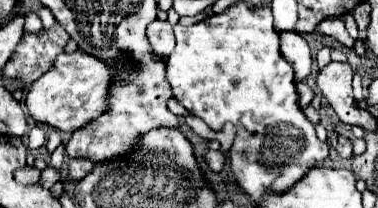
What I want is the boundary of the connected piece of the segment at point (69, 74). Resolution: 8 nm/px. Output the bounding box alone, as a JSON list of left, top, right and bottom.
[25,51,115,133]

